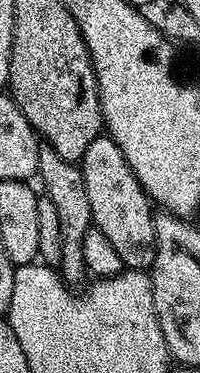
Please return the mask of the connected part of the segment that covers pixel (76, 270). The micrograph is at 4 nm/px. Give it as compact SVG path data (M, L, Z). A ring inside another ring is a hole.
M47 143L41 144L37 176L43 187L43 195L51 198L55 211L59 214L59 227L63 234L63 258L59 265L61 279L70 286L86 283L87 273L83 262L83 238L87 230L93 227L91 202L87 202L87 186L83 186L83 174L76 163L59 158L55 150ZM82 283L82 284L81 284Z

